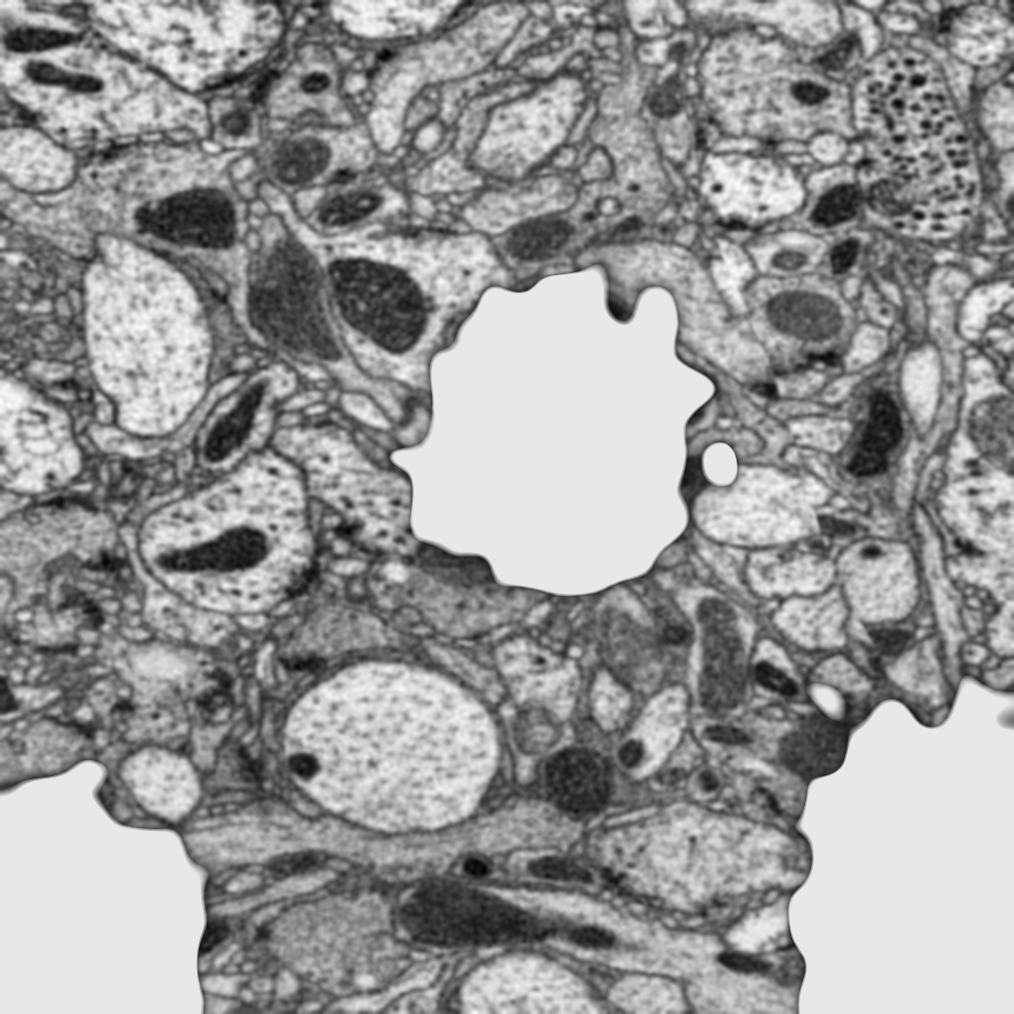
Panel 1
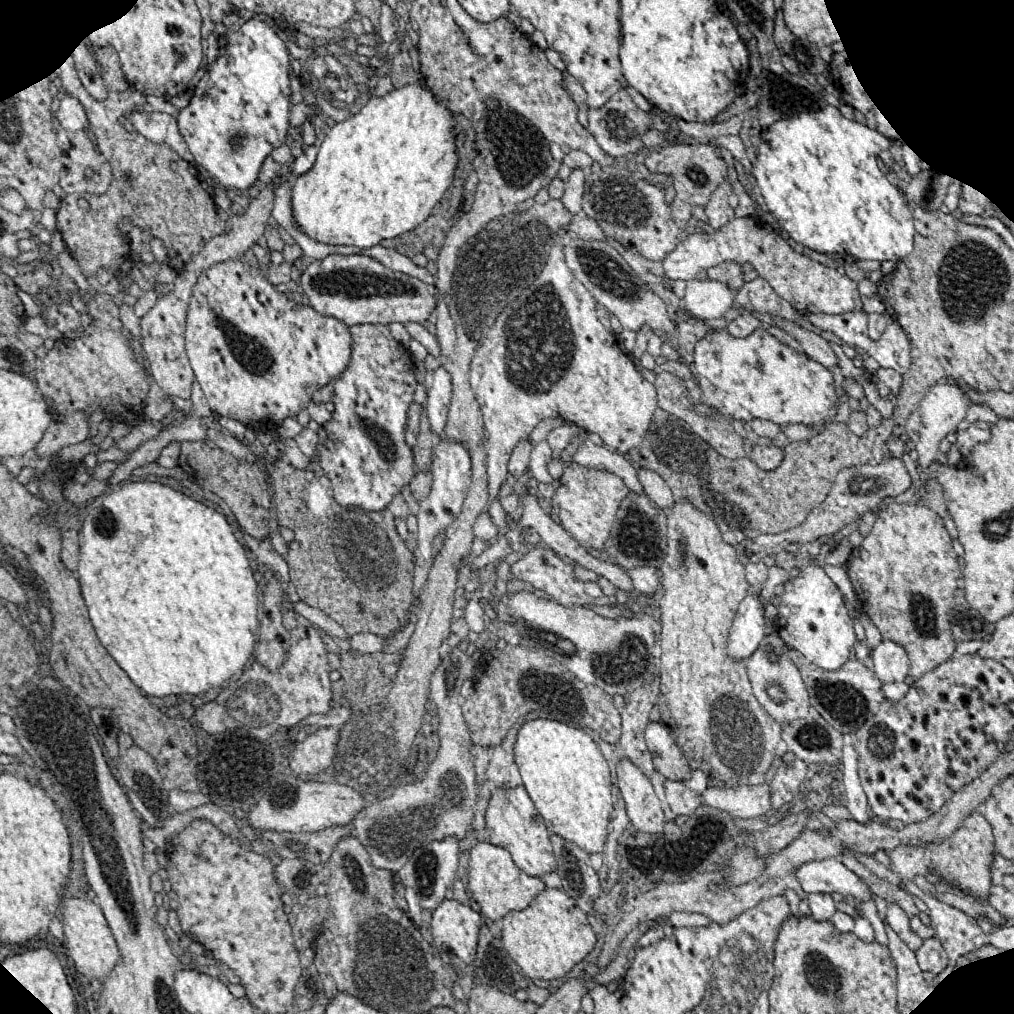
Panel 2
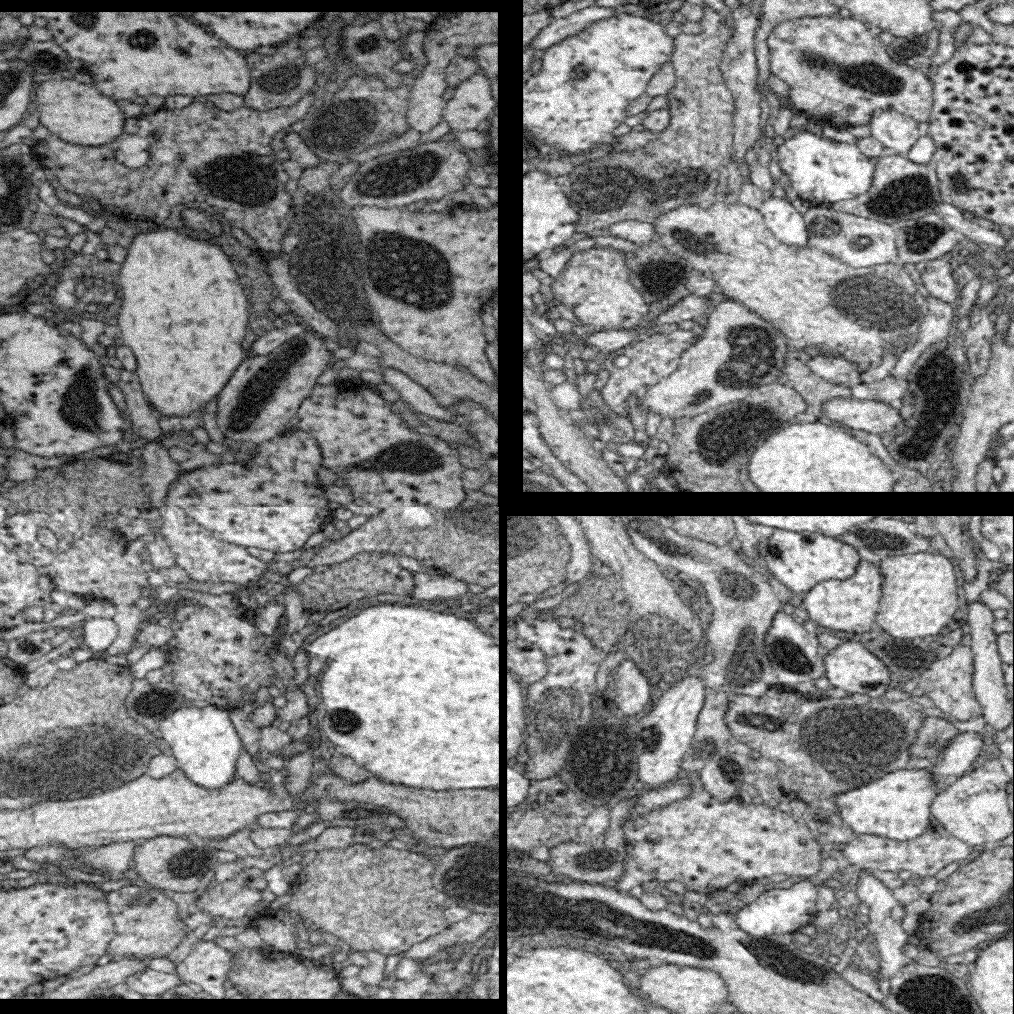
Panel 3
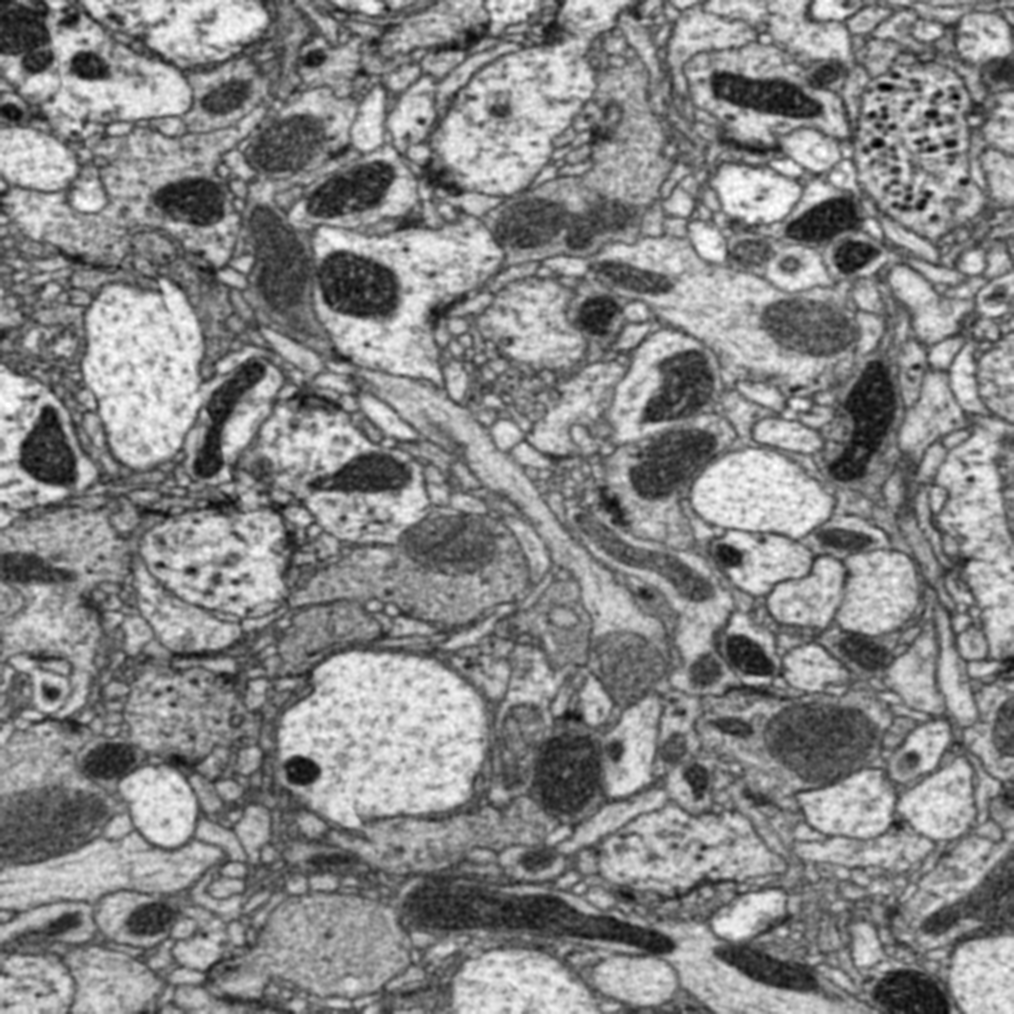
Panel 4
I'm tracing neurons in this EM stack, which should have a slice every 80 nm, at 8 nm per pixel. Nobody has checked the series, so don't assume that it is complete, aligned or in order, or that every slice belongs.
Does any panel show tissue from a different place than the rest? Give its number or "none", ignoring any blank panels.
none

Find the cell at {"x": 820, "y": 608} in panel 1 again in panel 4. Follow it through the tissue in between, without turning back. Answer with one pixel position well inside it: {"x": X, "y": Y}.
{"x": 810, "y": 602}

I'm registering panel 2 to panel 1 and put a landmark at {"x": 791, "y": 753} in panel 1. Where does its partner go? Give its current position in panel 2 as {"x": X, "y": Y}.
{"x": 374, "y": 932}

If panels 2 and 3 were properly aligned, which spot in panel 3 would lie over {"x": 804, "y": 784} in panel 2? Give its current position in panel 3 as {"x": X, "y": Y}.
{"x": 953, "y": 271}

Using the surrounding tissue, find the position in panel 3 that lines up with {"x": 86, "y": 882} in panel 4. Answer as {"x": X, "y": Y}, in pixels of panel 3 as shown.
{"x": 125, "y": 826}

